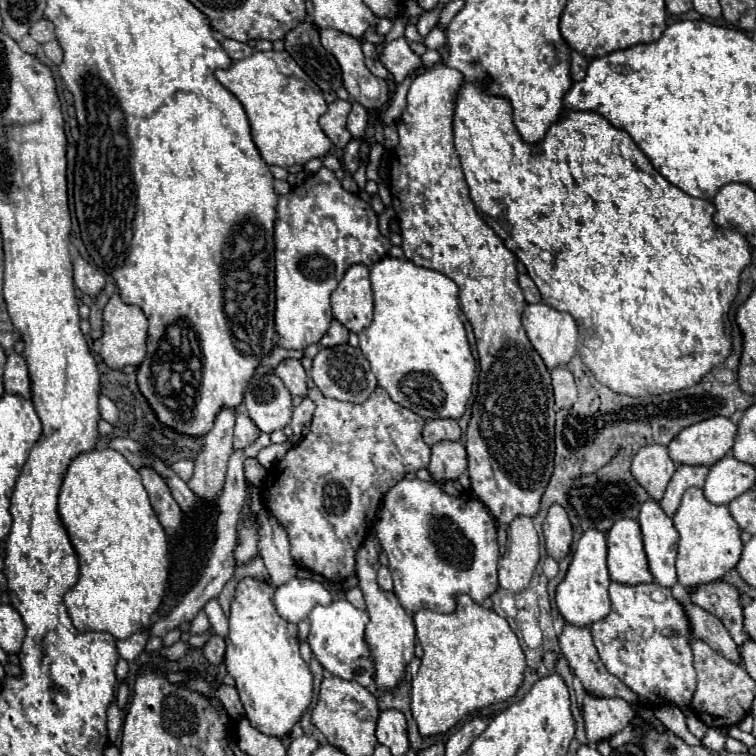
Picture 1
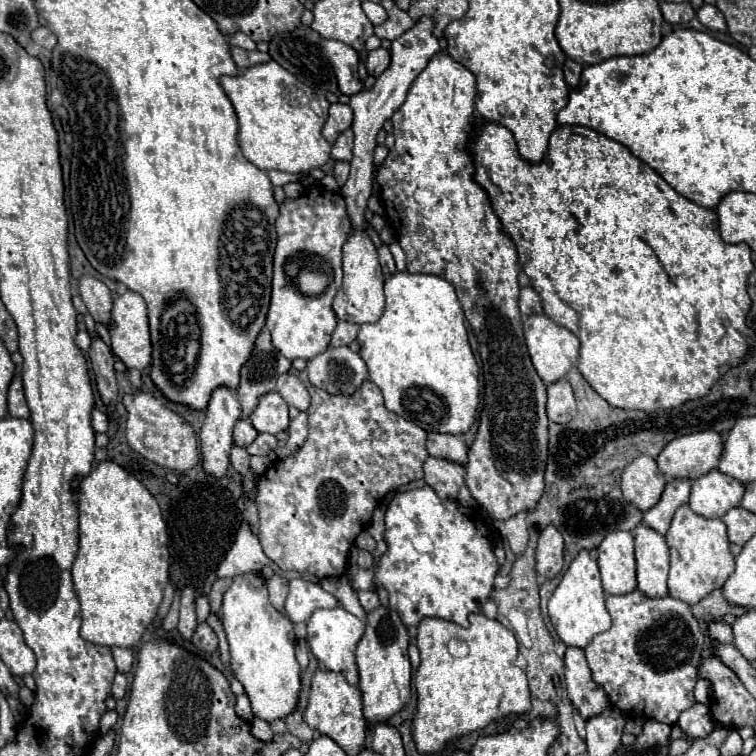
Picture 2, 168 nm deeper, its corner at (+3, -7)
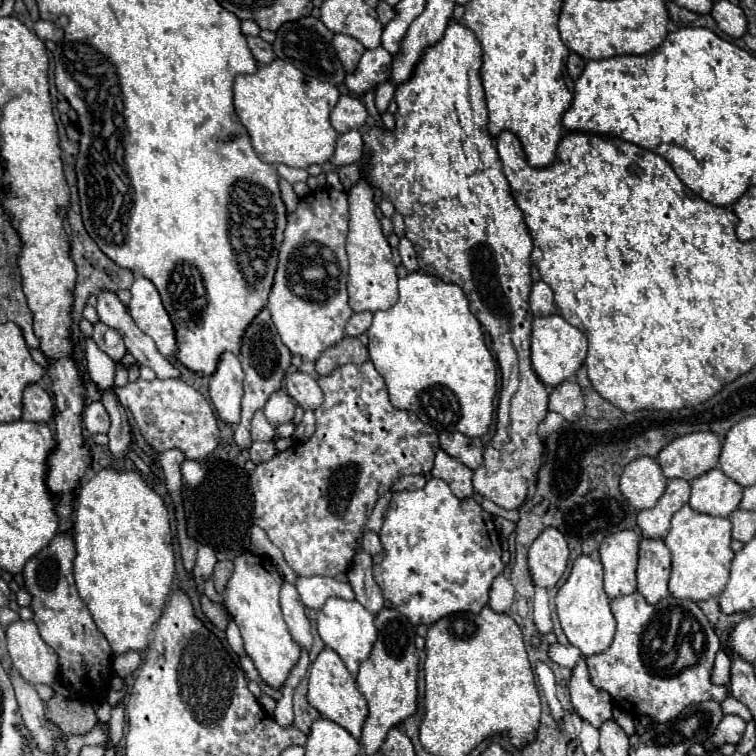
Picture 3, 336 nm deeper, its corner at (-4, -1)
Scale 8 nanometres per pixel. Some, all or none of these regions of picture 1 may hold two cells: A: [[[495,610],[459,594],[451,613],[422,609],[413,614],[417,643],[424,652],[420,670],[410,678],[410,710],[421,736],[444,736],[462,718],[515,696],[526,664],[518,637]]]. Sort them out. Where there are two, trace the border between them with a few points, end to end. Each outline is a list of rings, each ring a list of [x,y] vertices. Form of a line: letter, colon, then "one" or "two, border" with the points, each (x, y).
A: one

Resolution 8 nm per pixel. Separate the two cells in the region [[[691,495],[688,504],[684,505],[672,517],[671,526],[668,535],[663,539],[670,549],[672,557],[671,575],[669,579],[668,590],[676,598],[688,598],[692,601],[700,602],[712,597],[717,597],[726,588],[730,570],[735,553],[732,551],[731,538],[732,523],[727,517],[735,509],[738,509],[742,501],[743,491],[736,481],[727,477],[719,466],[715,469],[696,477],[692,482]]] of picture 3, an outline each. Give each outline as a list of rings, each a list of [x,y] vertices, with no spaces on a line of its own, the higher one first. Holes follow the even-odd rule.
[[[719,466],[696,477],[690,482],[690,486],[688,504],[694,511],[725,518],[739,508],[744,491],[744,488],[727,477]]]
[[[689,504],[675,513],[668,535],[663,539],[672,557],[668,585],[672,596],[700,602],[722,593],[728,583],[735,556],[731,548],[732,528],[732,523],[727,518],[694,511]]]

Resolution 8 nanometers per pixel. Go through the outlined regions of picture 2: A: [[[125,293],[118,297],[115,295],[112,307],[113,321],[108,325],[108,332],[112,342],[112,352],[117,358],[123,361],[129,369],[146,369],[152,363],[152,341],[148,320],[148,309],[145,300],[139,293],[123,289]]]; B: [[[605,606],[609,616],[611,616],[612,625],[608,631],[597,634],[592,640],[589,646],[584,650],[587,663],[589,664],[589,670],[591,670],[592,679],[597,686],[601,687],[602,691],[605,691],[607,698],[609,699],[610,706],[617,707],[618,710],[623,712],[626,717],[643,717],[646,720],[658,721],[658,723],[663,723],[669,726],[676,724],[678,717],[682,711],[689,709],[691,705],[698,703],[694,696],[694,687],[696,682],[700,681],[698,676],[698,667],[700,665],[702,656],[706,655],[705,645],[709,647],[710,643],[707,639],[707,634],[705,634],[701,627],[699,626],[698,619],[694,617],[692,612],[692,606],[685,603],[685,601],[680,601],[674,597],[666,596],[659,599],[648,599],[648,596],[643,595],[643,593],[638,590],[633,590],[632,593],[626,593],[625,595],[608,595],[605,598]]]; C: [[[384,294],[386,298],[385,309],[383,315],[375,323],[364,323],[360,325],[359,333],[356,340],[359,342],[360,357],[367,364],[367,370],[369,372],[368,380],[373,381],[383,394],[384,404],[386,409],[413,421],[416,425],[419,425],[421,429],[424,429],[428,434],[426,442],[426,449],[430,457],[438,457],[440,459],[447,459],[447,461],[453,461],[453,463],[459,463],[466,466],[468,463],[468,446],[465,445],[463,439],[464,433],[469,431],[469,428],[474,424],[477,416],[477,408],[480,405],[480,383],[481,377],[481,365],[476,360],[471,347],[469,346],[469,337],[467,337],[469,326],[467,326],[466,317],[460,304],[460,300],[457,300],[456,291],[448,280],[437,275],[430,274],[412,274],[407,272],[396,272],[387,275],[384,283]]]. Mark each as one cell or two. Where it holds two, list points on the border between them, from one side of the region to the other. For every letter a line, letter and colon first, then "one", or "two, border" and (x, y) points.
A: one
B: one
C: two, border (428, 434), (430, 432), (443, 432), (461, 436)

